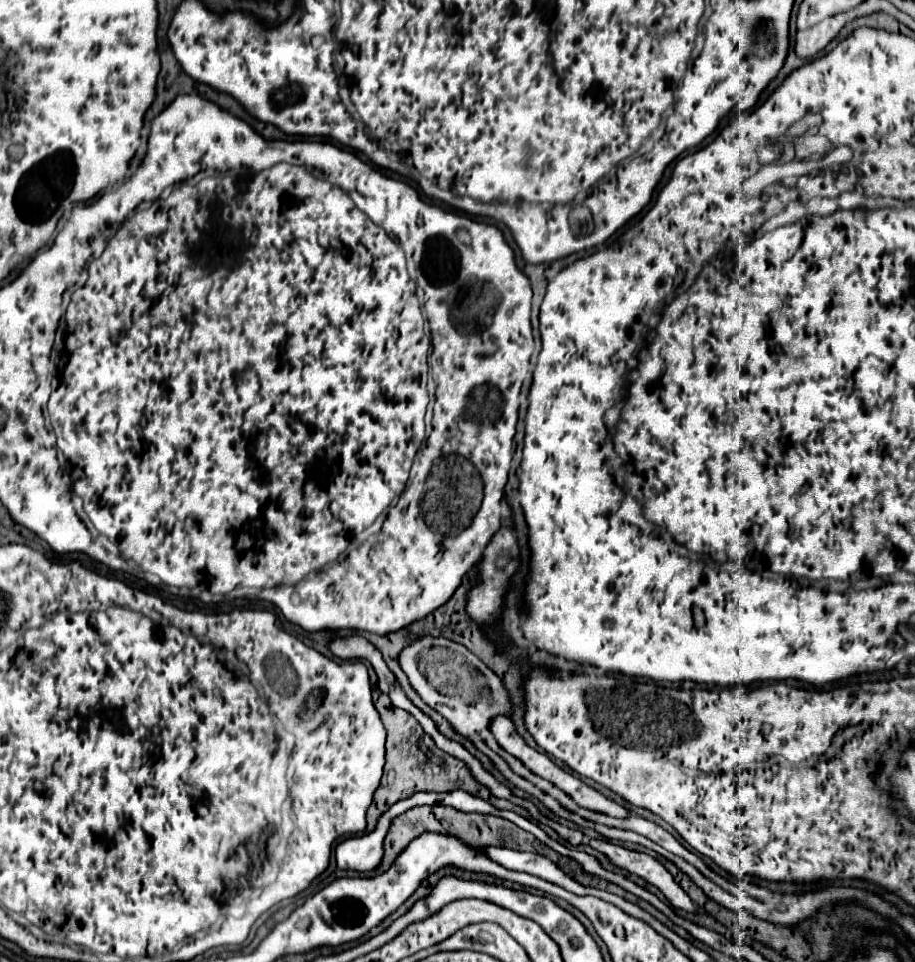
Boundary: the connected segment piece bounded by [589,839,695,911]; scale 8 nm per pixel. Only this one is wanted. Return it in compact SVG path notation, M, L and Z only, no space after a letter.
M591 839L589 845L601 853L605 853L617 867L635 873L643 879L647 879L651 885L659 887L663 891L663 895L671 901L671 905L685 909L685 911L695 911L693 901L689 899L689 895L673 881L671 873L651 855L641 853L641 851L633 851L627 849L623 845L605 841L605 839Z

